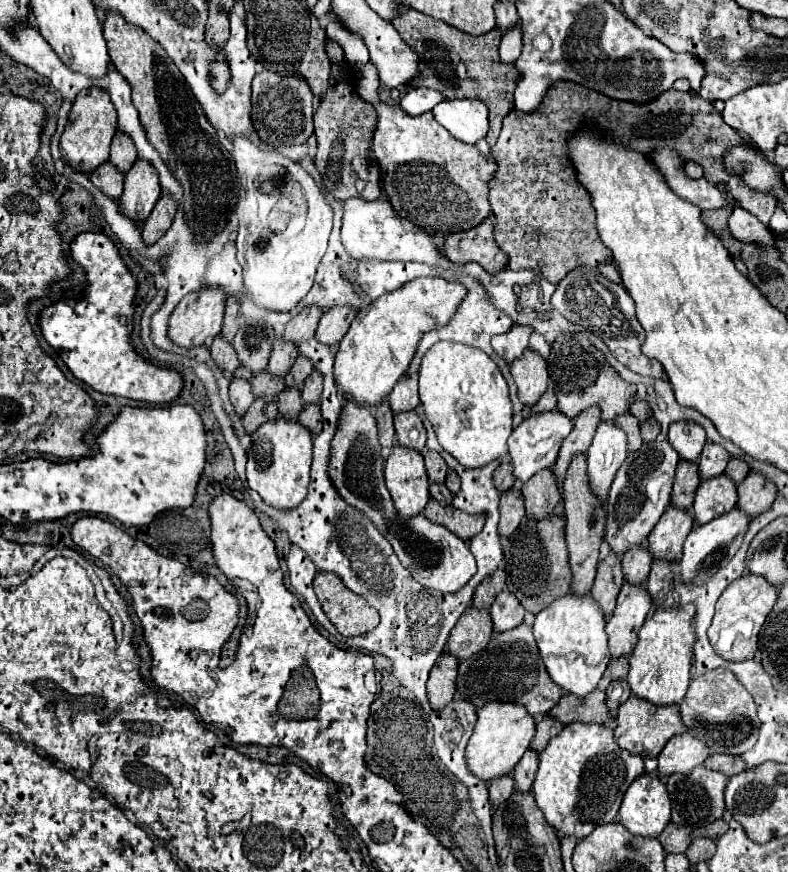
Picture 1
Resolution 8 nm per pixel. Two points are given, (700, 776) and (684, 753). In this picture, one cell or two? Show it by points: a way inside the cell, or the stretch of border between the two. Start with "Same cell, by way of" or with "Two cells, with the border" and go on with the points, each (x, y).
Two cells, with the border (669, 776), (675, 773), (685, 774), (691, 772), (693, 769), (695, 769), (695, 767), (700, 767), (701, 765), (704, 765)

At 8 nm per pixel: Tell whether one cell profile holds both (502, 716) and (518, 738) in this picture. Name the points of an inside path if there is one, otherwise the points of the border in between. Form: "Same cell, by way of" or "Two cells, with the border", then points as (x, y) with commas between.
Same cell, by way of (507, 727)

